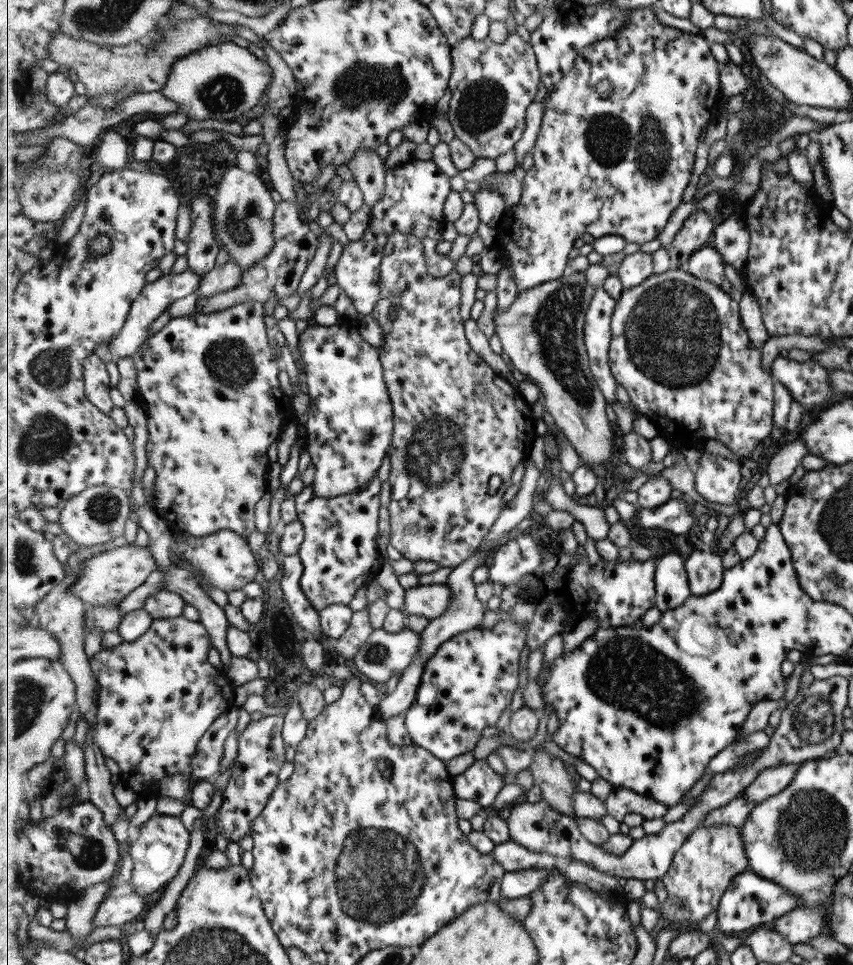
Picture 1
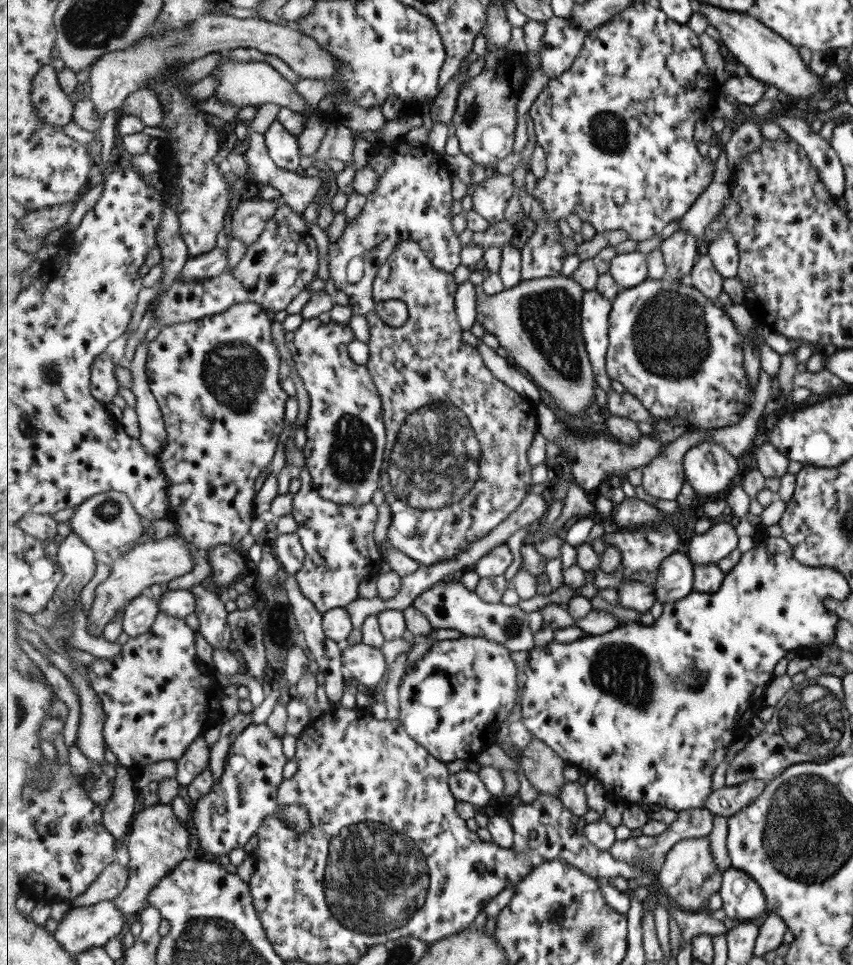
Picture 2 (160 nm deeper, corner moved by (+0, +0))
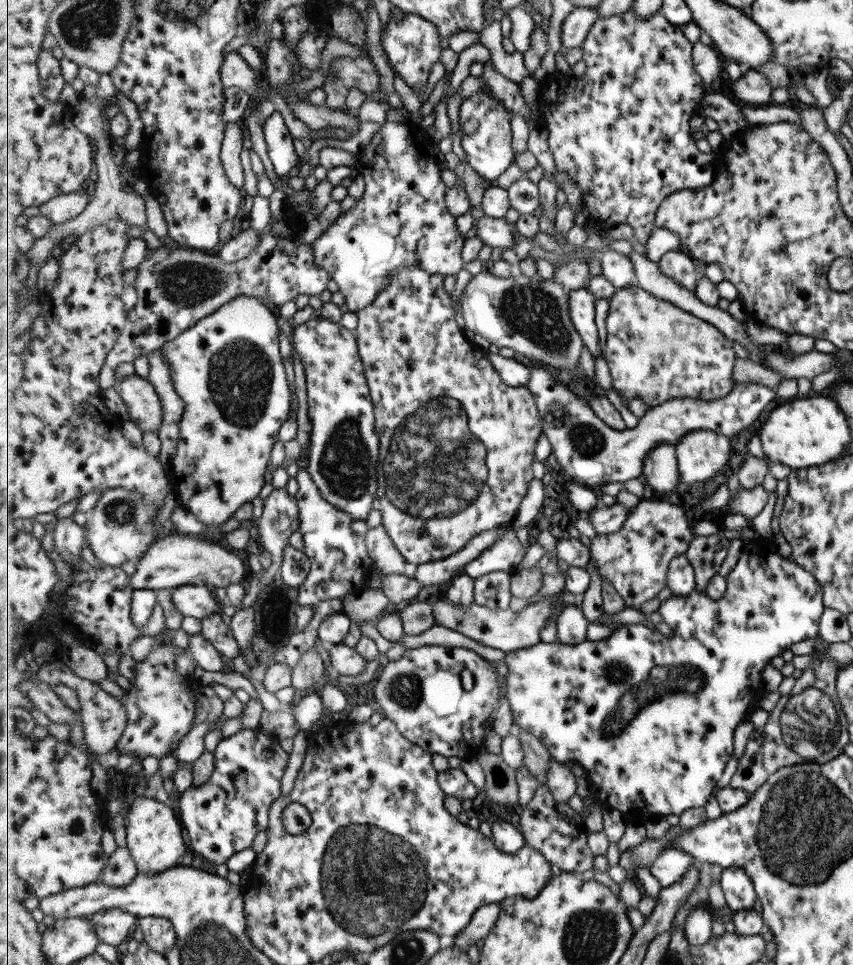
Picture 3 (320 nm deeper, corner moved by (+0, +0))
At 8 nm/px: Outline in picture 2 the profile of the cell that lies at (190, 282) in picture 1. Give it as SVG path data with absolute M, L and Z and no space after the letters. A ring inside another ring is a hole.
M217 247L209 254L190 258L180 275L184 281L211 279L224 274L227 265L229 265L229 250Z

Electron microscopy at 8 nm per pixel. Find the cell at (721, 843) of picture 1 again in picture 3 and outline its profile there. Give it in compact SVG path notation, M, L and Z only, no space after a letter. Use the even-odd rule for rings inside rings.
M665 848L655 862L652 862L650 869L653 876L667 888L679 882L688 873L691 865L697 865L697 862L688 852L678 848Z

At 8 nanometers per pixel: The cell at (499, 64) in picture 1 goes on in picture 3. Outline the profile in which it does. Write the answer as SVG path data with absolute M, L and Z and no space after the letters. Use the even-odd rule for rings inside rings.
M493 92L471 94L464 99L459 110L459 133L462 148L468 163L490 182L496 179L514 163L513 132L511 132L511 114L502 100Z

